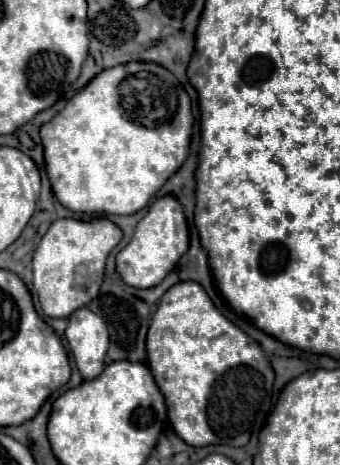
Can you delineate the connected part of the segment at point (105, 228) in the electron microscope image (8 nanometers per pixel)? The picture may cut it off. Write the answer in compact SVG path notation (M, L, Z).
M105 218L97 220L55 220L41 238L33 254L33 288L39 296L45 316L69 318L77 308L87 306L101 288L105 260L119 244L121 230Z

